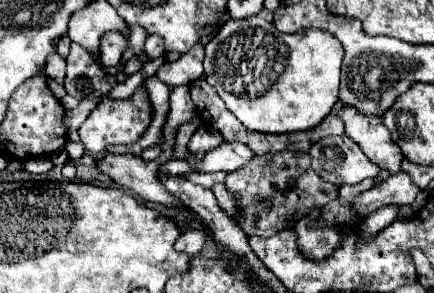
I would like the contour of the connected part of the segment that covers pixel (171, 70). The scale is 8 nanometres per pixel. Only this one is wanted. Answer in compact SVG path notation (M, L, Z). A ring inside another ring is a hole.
M196 44L192 48L192 52L186 52L190 56L180 56L178 60L174 62L168 62L164 64L156 76L160 78L160 81L164 82L166 86L170 88L176 88L176 86L188 86L192 84L194 80L198 80L202 76L202 60L204 60L204 46L202 44Z

